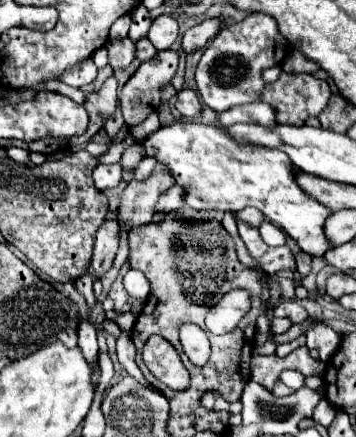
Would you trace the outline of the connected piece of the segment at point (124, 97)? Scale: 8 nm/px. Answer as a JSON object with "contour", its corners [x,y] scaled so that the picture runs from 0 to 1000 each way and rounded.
{"contour":[[[461,114],[444,119],[427,137],[393,146],[376,174],[337,206],[337,252],[360,288],[382,288],[410,275],[416,252],[449,243],[455,206],[483,188],[500,160],[500,119]]]}

